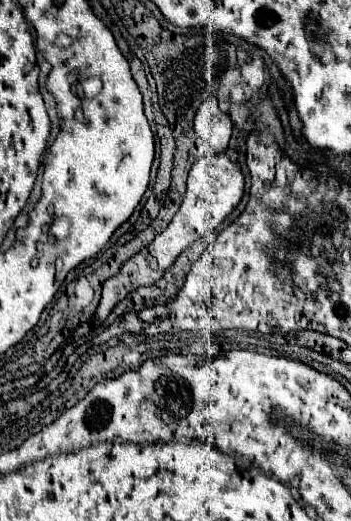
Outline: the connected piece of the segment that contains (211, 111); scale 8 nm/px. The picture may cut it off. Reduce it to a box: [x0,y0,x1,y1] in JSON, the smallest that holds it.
[195,98,233,154]

